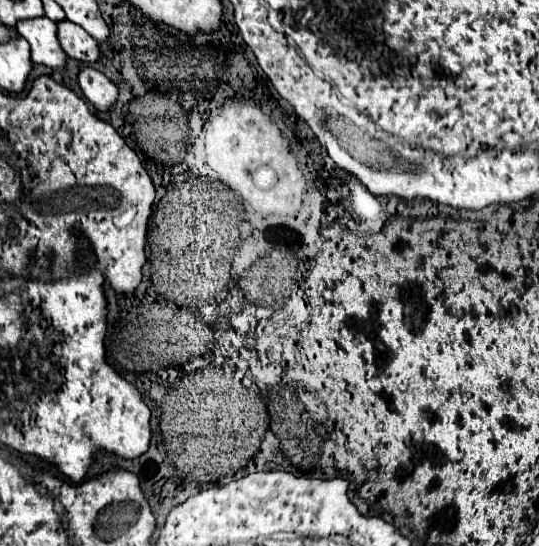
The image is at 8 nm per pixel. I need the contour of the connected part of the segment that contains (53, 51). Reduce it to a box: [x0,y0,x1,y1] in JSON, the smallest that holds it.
[18,18,68,70]

